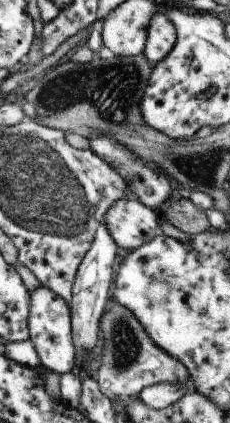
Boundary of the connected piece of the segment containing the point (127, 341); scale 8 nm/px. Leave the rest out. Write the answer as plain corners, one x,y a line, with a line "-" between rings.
116,300
110,302
108,310
103,313
102,323
99,323
100,331
104,336
104,344
97,371
97,383
100,392
111,399
138,395
141,389
151,385
185,383
189,379
190,374
185,365
178,361
177,357
172,357
161,347
157,347
137,317

